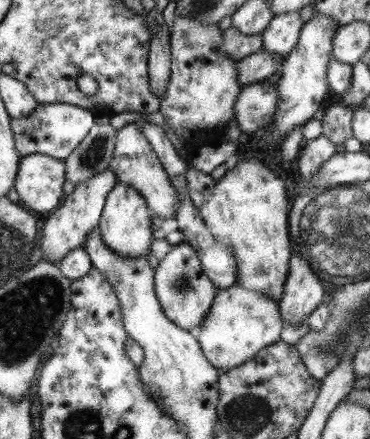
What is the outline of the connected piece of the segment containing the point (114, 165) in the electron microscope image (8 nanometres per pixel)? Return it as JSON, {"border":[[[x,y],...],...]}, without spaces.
{"border":[[[127,123],[116,130],[113,140],[111,170],[116,175],[116,183],[131,186],[137,190],[137,193],[144,199],[151,215],[156,215],[163,221],[173,219],[178,208],[176,189],[169,181],[169,176],[166,176],[165,169],[161,167],[159,159],[149,146],[143,132],[139,130],[138,125]]]}

